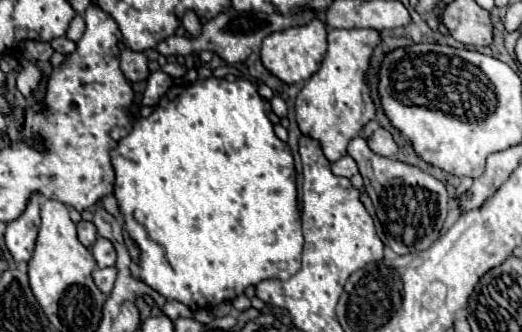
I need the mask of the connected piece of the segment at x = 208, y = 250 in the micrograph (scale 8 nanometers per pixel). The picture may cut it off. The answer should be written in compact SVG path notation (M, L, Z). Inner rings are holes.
M209 78L209 80L197 80L195 84L173 86L159 100L155 112L147 118L137 118L135 124L133 124L133 130L123 140L119 140L119 146L111 152L111 162L113 162L113 168L117 172L115 196L117 196L120 214L125 223L124 227L137 246L141 248L141 264L139 264L141 274L139 276L147 286L157 290L167 300L179 300L179 302L187 304L191 310L199 310L199 308L205 308L205 306L213 308L221 302L229 302L235 296L243 294L247 286L255 286L257 282L267 280L267 278L285 280L299 270L301 250L303 250L303 234L301 234L301 222L299 222L301 214L299 214L298 193L297 186L295 186L294 158L291 156L289 146L275 136L273 124L267 118L267 108L269 108L269 102L265 102L259 96L257 86L247 82L247 80L241 80L241 78L237 78L235 82ZM279 262L285 262L287 268L281 270Z

